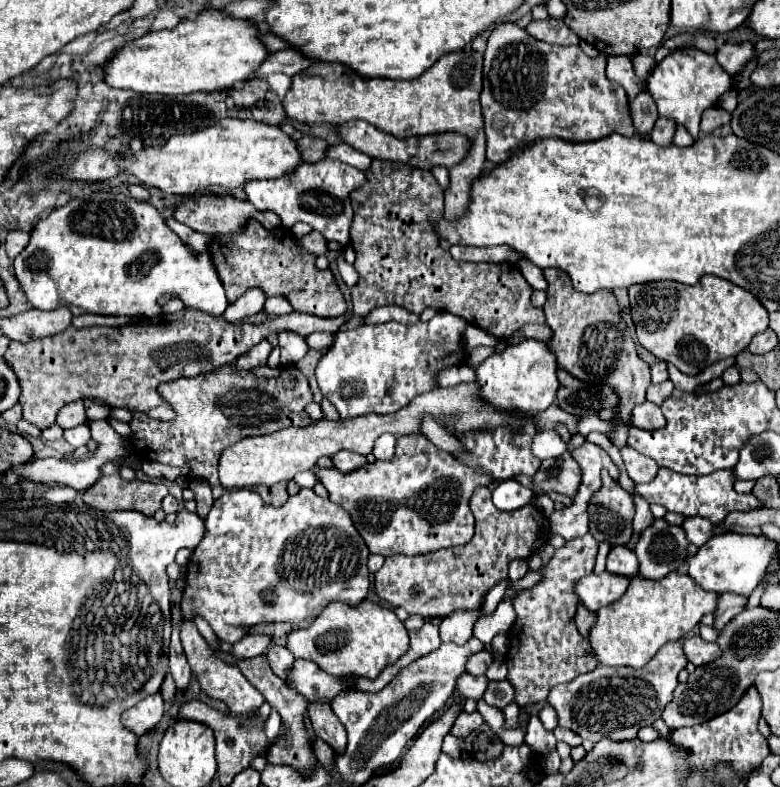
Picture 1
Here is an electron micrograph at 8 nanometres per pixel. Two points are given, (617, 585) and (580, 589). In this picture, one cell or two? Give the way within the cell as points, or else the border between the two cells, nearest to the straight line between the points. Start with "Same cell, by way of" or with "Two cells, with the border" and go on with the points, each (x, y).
Same cell, by way of (617, 589), (611, 597)

